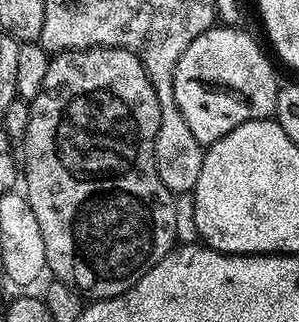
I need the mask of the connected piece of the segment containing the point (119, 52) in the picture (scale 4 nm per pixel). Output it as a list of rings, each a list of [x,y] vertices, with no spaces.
[[[92,46],[90,50],[64,50],[49,59],[47,76],[43,76],[43,88],[29,102],[29,119],[23,131],[25,138],[25,162],[23,158],[23,193],[35,212],[36,223],[43,232],[44,251],[48,273],[58,282],[75,287],[83,296],[93,300],[114,298],[127,292],[155,264],[159,264],[174,249],[179,238],[179,224],[175,220],[175,195],[159,180],[159,168],[155,164],[155,136],[159,132],[161,109],[159,96],[145,71],[141,57],[122,46]]]

